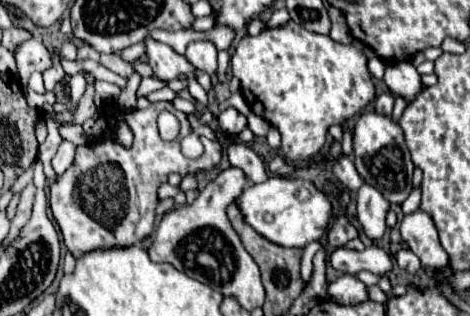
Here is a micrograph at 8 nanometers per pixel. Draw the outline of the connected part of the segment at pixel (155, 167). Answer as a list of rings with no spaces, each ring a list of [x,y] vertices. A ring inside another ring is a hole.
[[[154,103],[148,109],[116,111],[108,115],[108,131],[124,121],[132,133],[134,143],[130,149],[118,145],[110,135],[94,143],[84,143],[76,147],[76,157],[72,167],[64,171],[50,187],[50,207],[52,215],[64,235],[66,247],[74,257],[84,251],[94,251],[100,247],[126,247],[140,243],[154,231],[154,211],[158,205],[158,187],[166,181],[170,173],[198,173],[214,169],[222,159],[222,145],[218,141],[202,139],[204,153],[198,159],[188,159],[180,151],[180,141],[162,141],[156,129],[156,117],[164,111],[162,103]]]

